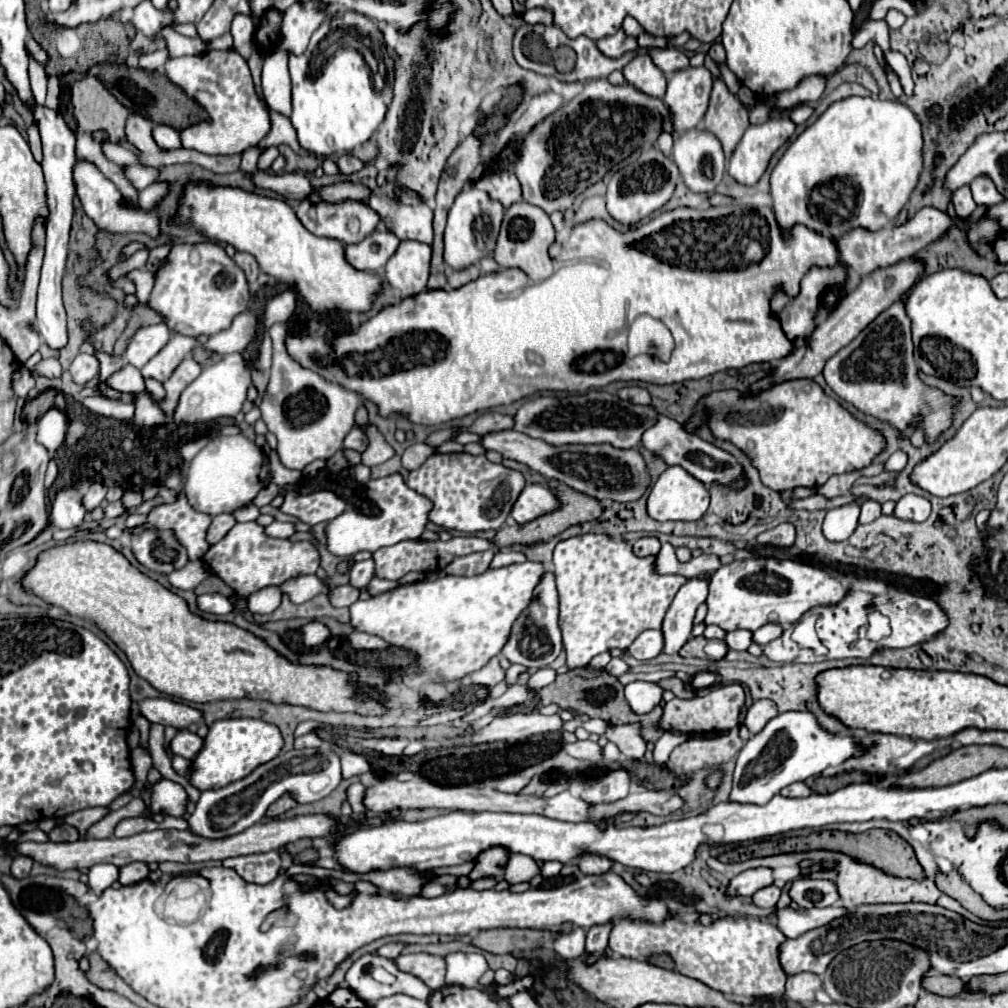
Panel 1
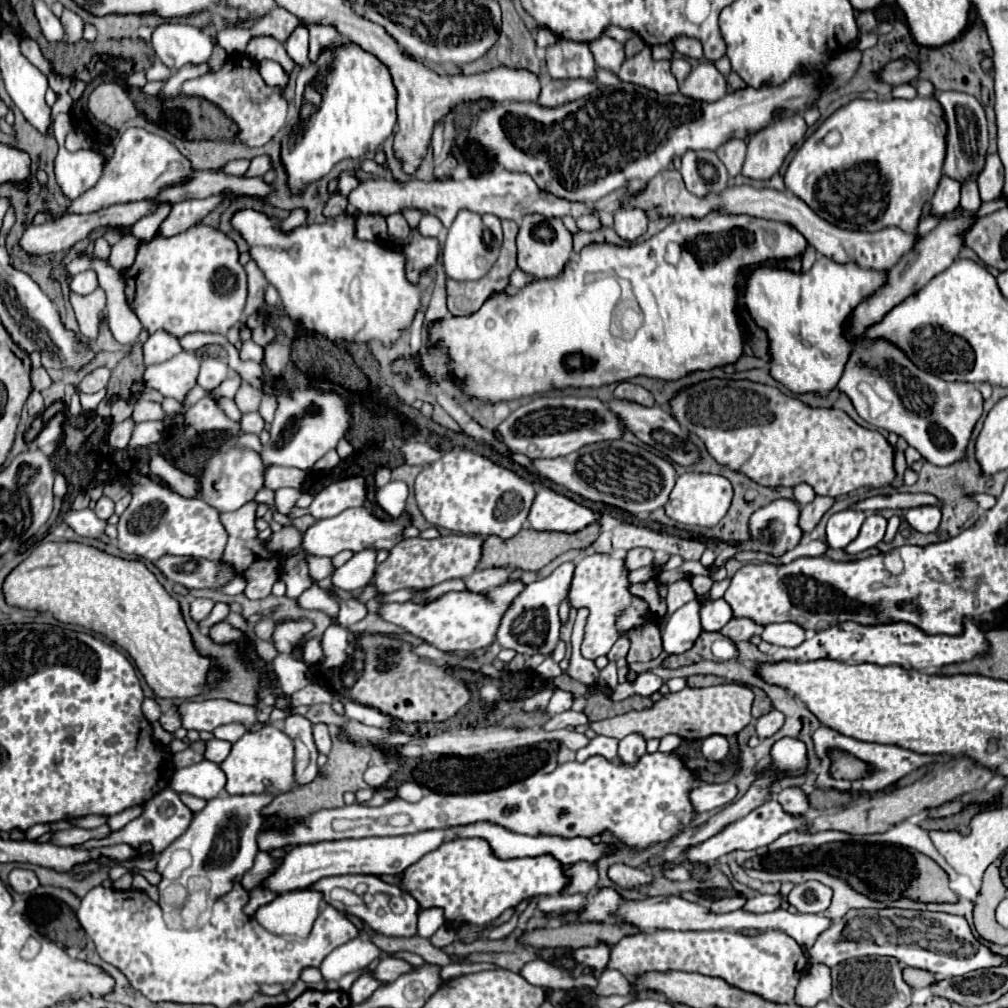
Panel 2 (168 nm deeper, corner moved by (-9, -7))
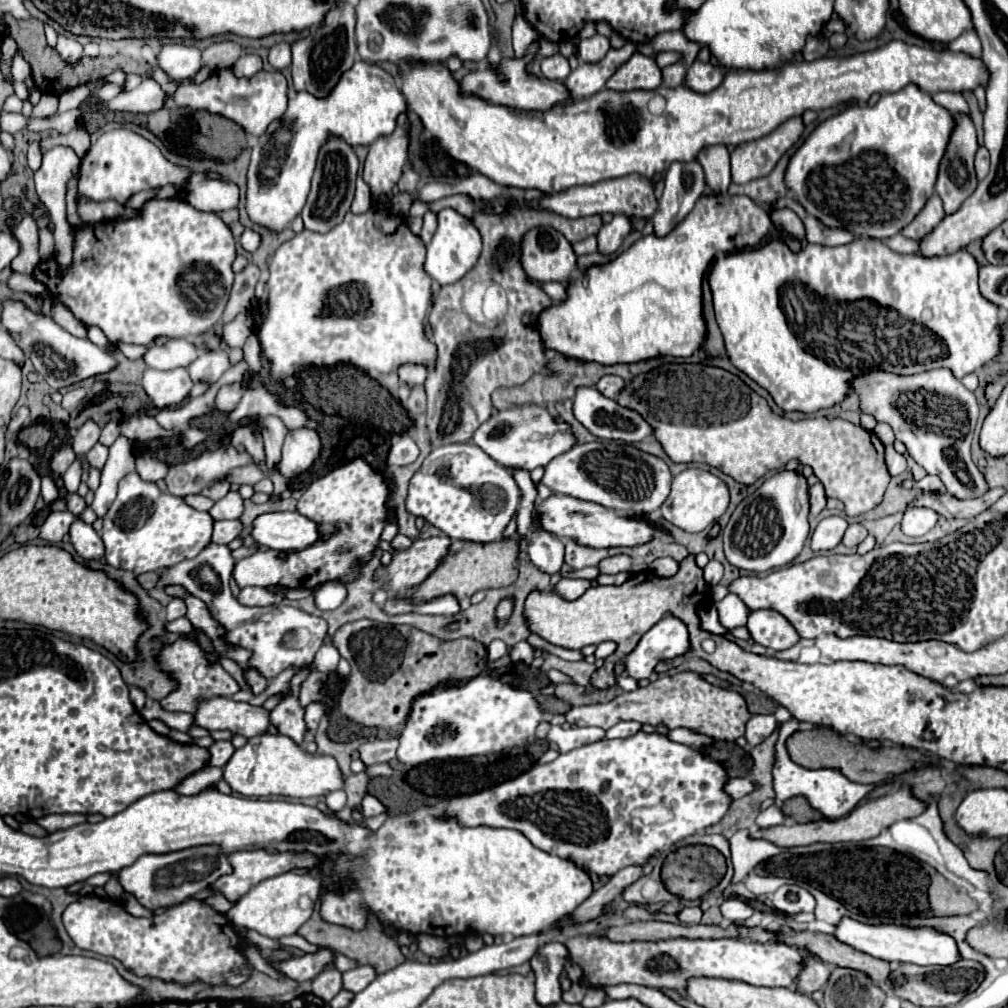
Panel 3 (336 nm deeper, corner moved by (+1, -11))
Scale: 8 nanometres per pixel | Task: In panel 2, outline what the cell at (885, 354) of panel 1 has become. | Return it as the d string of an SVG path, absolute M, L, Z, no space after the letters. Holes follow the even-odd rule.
M859 342L837 388L851 398L861 418L875 424L877 428L885 428L897 436L903 436L909 446L917 448L921 456L935 466L951 466L965 458L971 432L983 414L983 396L975 384L947 382L927 374L889 342ZM861 382L867 382L883 400L889 400L891 408L873 418L865 396L857 388Z

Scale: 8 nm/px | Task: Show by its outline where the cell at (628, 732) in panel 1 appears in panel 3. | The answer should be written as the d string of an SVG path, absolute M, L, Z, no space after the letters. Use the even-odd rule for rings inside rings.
M681 672L675 676L663 676L657 682L651 682L647 688L637 688L635 692L623 692L607 704L577 706L565 714L565 720L571 726L599 726L609 730L617 722L635 720L651 726L667 726L669 730L687 728L697 734L705 734L713 740L737 740L745 732L745 724L751 718L747 704L741 694L717 688L701 680L699 674Z

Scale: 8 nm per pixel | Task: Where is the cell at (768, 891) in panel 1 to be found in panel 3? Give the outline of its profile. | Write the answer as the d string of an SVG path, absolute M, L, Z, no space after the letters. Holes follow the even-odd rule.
M729 898L729 900L725 900L723 904L721 904L721 912L723 912L723 916L725 916L725 920L729 920L729 922L735 922L735 920L747 920L747 918L751 918L751 914L755 912L753 910L753 906L749 906L745 900L741 900L741 898Z

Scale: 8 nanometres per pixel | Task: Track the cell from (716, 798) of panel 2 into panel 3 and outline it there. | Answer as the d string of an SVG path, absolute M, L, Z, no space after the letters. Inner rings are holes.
M731 778L727 784L725 784L725 794L729 794L733 800L749 794L753 790L753 784L749 778Z

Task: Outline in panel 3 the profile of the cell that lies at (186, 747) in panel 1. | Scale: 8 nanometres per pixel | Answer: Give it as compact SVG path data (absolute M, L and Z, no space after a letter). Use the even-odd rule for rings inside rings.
M219 740L219 742L213 742L209 746L209 760L207 764L209 766L219 766L223 768L227 764L227 760L231 758L231 754L235 752L233 744L229 740Z

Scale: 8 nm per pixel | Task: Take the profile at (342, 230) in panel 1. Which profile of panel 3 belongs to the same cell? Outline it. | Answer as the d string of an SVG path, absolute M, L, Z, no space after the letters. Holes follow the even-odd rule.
M245 230L241 236L241 246L247 252L255 252L261 246L261 234L257 234L255 230Z

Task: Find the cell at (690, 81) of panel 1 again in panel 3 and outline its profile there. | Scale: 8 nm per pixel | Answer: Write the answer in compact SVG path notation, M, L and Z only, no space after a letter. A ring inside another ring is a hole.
M695 60L691 64L691 68L687 70L687 76L685 76L685 86L699 94L707 94L707 92L715 90L721 82L723 82L723 74L721 74L719 66L713 66L711 62L703 64L699 60Z

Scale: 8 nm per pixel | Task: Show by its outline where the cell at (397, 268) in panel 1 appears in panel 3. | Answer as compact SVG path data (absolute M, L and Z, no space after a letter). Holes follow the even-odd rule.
M427 212L423 216L423 220L425 220L425 224L423 224L423 230L421 230L419 238L423 240L423 244L429 244L431 238L433 238L433 234L435 234L435 228L437 228L437 216L433 212Z

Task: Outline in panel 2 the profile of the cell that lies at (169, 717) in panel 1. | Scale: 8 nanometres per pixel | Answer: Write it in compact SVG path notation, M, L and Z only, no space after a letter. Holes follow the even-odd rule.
M223 698L213 700L187 700L179 706L179 712L183 714L183 728L187 730L207 730L213 732L217 726L239 722L243 726L251 726L257 720L257 706L237 704Z

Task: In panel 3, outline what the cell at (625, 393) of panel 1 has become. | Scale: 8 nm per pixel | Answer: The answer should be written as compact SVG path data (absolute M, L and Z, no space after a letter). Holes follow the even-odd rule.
M603 376L597 384L597 390L607 398L615 398L623 388L625 388L625 382L619 376Z

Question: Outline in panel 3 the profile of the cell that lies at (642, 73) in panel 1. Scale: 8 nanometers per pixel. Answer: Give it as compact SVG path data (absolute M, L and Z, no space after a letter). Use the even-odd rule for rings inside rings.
M633 52L633 56L621 64L607 80L611 90L655 90L661 86L661 70L653 58Z

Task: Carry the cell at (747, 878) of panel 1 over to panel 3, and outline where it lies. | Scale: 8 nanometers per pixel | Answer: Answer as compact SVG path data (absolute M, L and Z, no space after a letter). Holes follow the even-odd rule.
M689 906L689 908L683 908L679 912L679 920L685 922L685 924L699 924L701 922L701 916L703 916L703 912L701 912L699 906L693 906L693 908Z

